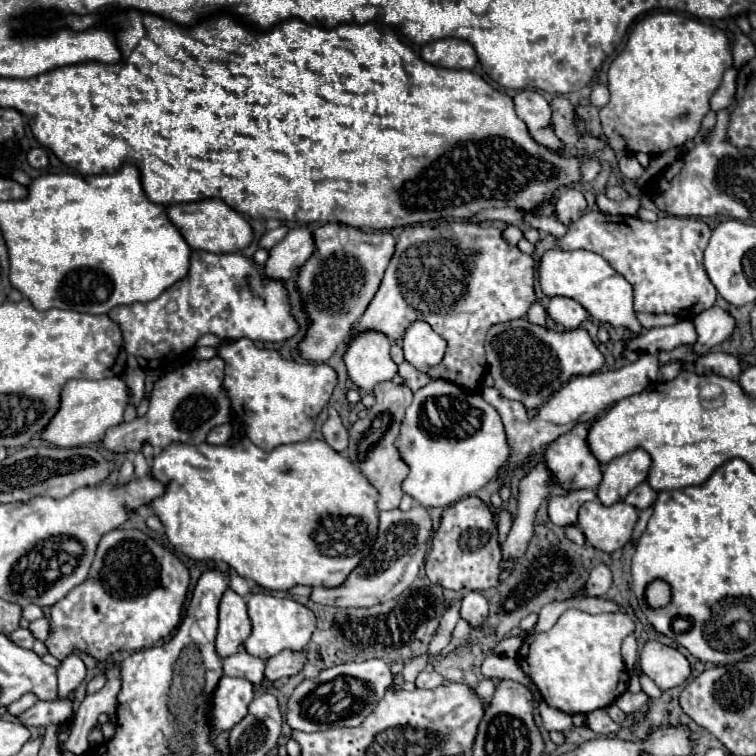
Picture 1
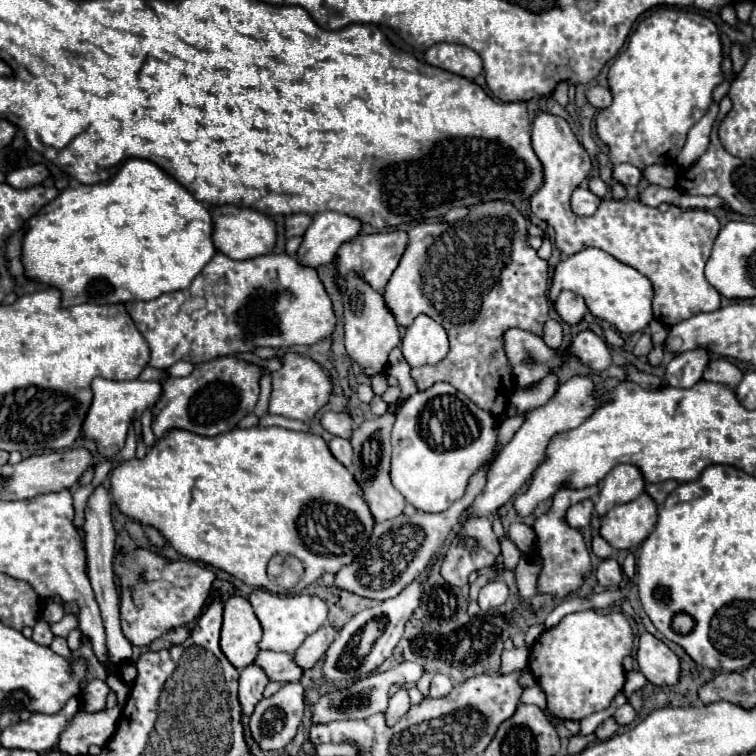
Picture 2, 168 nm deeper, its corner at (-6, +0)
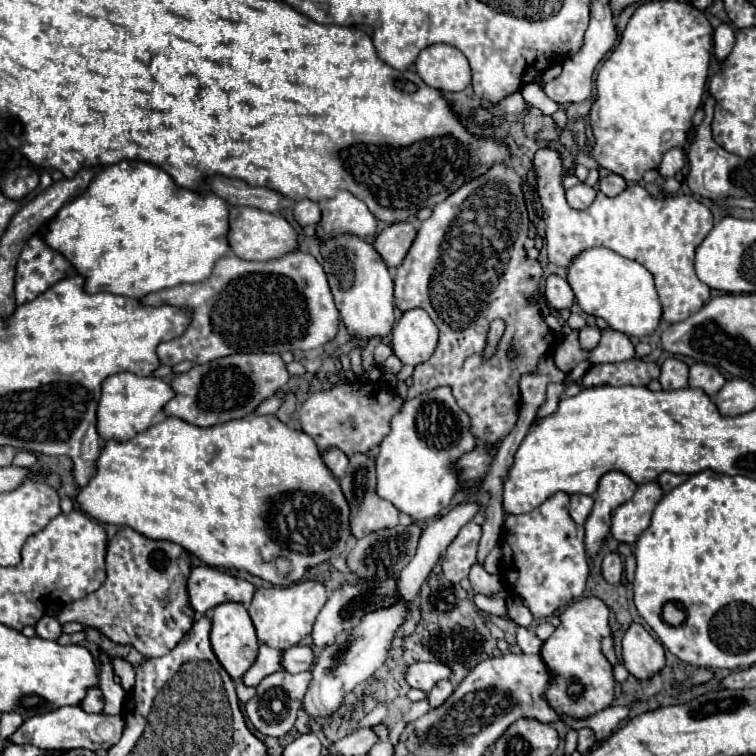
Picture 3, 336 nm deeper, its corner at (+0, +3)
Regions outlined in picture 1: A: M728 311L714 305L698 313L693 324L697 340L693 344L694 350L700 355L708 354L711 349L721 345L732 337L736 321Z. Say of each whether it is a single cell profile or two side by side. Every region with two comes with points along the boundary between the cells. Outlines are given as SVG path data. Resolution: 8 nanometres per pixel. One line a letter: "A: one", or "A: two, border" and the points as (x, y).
A: one

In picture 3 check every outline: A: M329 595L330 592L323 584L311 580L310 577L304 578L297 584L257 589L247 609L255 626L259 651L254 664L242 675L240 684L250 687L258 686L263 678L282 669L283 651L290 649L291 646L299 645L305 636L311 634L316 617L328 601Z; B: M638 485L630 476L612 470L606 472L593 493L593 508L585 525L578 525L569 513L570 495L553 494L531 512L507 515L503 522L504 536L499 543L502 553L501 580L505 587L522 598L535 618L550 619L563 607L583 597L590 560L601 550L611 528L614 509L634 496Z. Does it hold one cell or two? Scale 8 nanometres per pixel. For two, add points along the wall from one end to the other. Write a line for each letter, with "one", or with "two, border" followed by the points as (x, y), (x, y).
A: two, border (259, 643), (265, 643), (282, 651)
B: two, border (585, 525), (583, 542), (586, 555), (590, 559)

